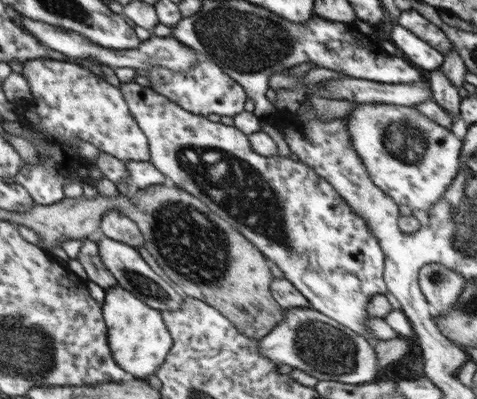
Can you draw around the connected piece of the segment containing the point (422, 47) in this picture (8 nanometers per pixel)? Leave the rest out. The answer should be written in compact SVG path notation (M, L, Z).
M396 25L390 32L392 42L405 54L404 58L415 67L434 71L444 63L444 55L432 48L418 35L403 26Z

